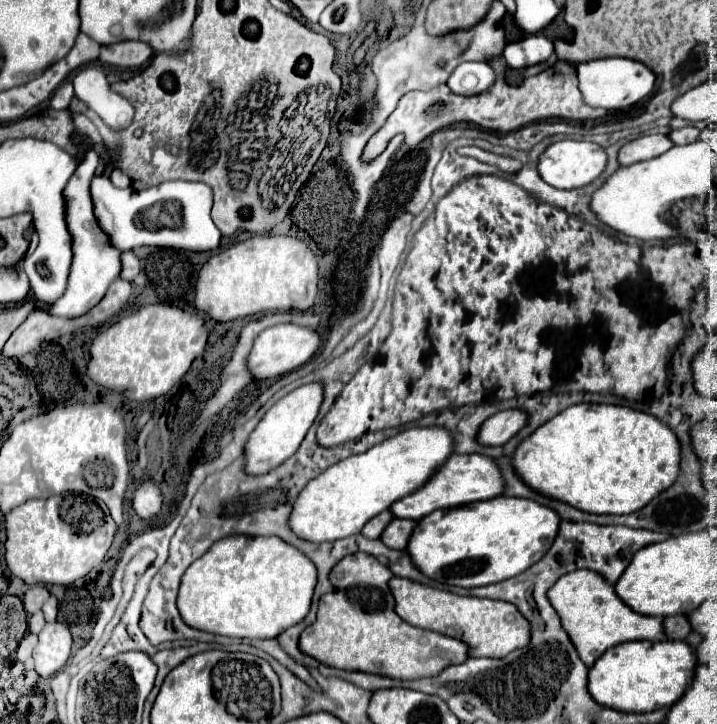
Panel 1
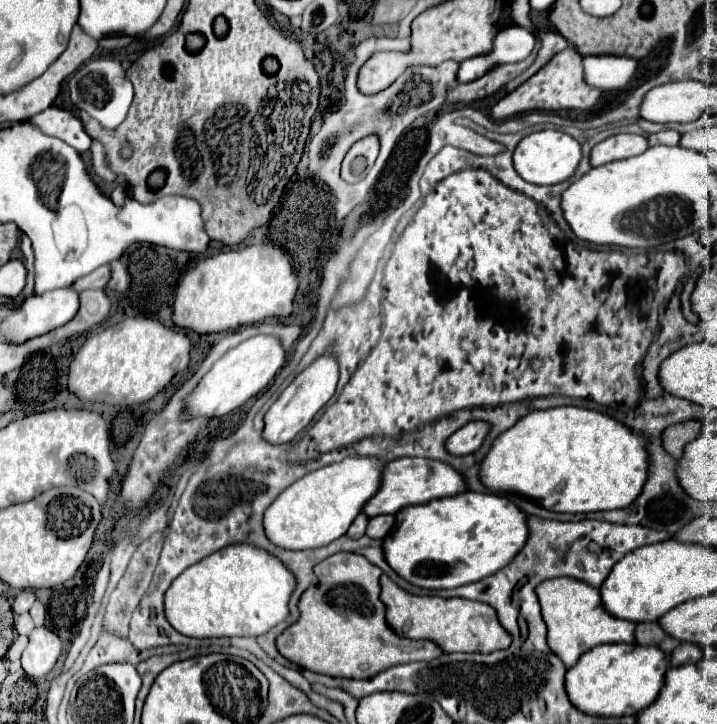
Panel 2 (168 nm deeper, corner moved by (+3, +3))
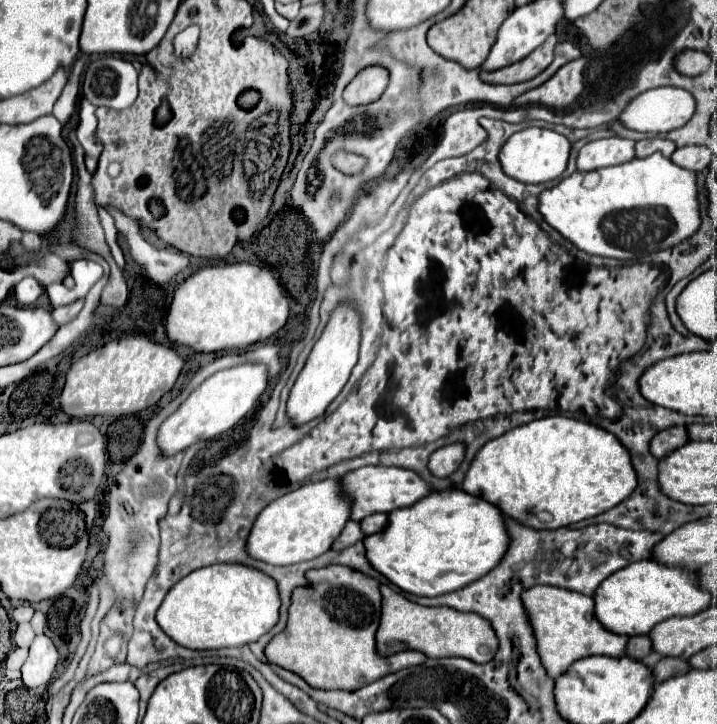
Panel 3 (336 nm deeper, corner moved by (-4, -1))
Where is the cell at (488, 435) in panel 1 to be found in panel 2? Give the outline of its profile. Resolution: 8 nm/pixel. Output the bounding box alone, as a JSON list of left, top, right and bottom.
[448,421,490,455]

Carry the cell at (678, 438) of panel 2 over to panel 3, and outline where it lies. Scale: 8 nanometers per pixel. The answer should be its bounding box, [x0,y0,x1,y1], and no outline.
[649,427,687,459]

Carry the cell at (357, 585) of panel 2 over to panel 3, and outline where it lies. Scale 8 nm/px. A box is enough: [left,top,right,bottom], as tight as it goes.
[265,565,427,689]

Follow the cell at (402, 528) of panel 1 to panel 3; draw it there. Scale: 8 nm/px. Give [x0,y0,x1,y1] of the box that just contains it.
[359,513,387,535]

